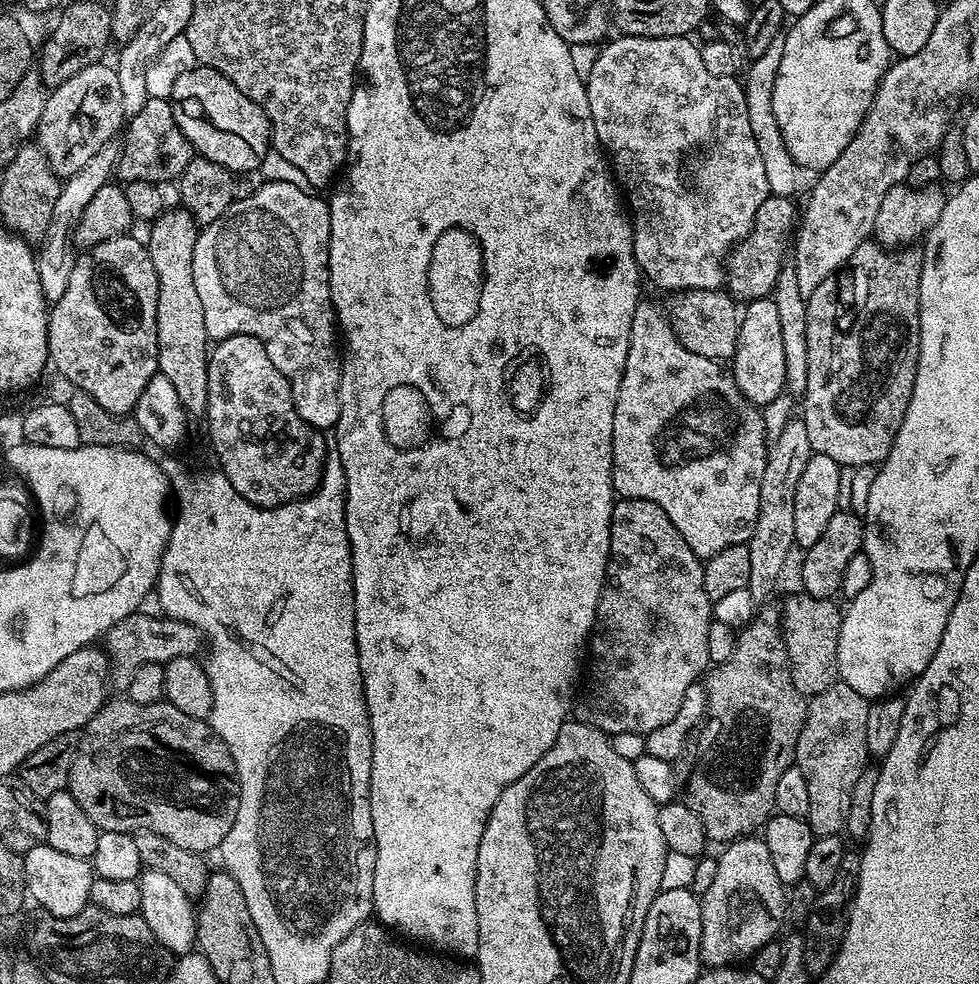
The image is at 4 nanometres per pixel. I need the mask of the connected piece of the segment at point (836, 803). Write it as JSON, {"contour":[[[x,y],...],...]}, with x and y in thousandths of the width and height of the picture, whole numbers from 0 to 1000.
{"contour":[[[860,693],[848,696],[840,705],[825,711],[823,734],[819,738],[819,746],[813,759],[812,779],[819,783],[823,790],[823,799],[827,806],[827,823],[823,830],[829,841],[830,851],[852,850],[863,845],[862,836],[868,827],[868,807],[872,807],[872,799],[876,791],[880,791],[883,782],[888,779],[889,769],[885,758],[885,726],[888,712],[883,710],[876,701],[864,697]]]}

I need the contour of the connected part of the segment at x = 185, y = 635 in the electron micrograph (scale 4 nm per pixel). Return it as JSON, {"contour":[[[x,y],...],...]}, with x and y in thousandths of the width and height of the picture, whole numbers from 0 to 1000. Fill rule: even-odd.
{"contour":[[[136,622],[134,626],[125,628],[105,647],[105,658],[108,660],[113,675],[112,695],[120,704],[130,704],[135,683],[146,675],[173,675],[178,669],[200,667],[203,664],[206,647],[203,640],[191,634],[189,630],[173,630],[171,626],[151,627],[144,622]]]}

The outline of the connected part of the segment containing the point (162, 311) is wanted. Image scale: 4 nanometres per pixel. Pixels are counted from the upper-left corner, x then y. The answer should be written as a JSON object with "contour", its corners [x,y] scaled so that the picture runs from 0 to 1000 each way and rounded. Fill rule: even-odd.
{"contour":[[[186,209],[173,210],[160,224],[154,225],[155,232],[149,239],[149,251],[153,266],[157,266],[157,278],[161,278],[161,319],[159,320],[159,338],[161,339],[162,381],[174,384],[179,399],[186,409],[193,424],[207,424],[212,418],[212,360],[215,347],[210,339],[210,323],[206,307],[202,304],[202,291],[198,291],[196,267],[198,250],[202,239],[202,229],[197,220]]]}

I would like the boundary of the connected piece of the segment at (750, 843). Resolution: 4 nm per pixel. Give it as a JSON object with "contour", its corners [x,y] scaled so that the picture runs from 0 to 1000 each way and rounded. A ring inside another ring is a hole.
{"contour":[[[772,848],[757,850],[755,854],[747,855],[741,862],[744,863],[733,870],[733,884],[729,888],[729,896],[725,899],[725,904],[717,909],[715,916],[717,925],[715,974],[723,984],[742,984],[767,977],[775,963],[798,950],[797,942],[801,939],[803,899],[797,895],[791,884],[791,876],[787,872],[787,864],[780,853]]]}

